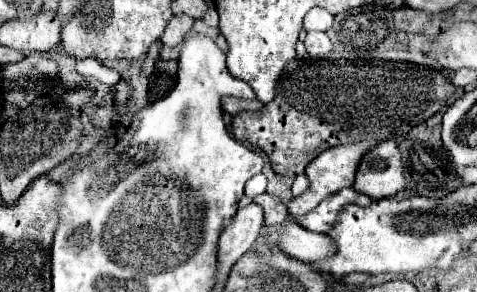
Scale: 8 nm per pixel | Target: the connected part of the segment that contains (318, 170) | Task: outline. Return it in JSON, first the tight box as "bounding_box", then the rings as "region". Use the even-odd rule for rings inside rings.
{"bounding_box":[288,140,376,218],"region":[[[364,140],[364,142],[356,142],[356,144],[346,144],[346,146],[334,146],[324,150],[320,156],[314,158],[314,162],[310,162],[310,166],[306,166],[306,176],[310,180],[310,186],[306,190],[306,194],[296,196],[290,200],[288,204],[288,212],[292,218],[308,214],[310,210],[314,210],[324,198],[328,198],[330,194],[336,194],[340,188],[350,188],[354,184],[354,174],[360,162],[360,156],[366,154],[366,150],[370,150],[376,142],[374,140]]]}

